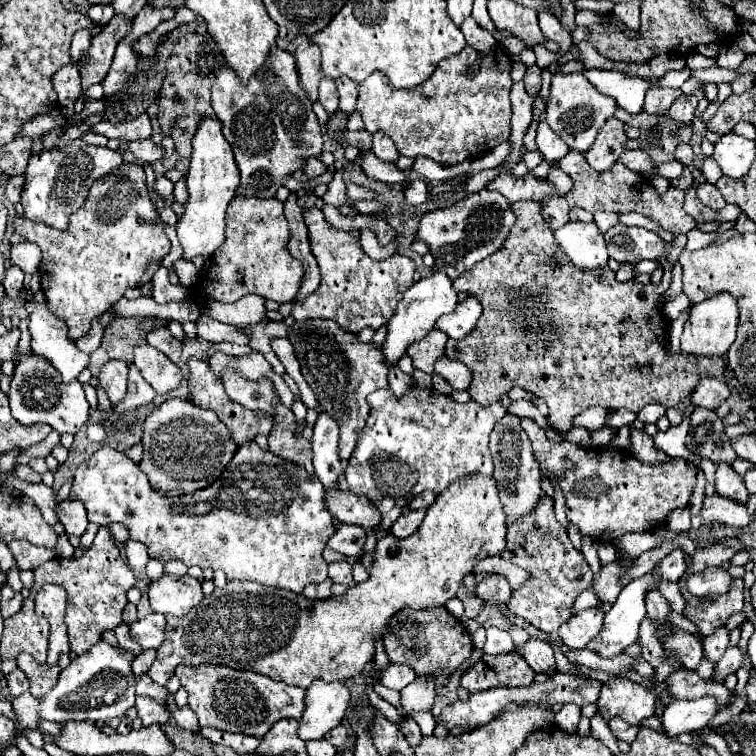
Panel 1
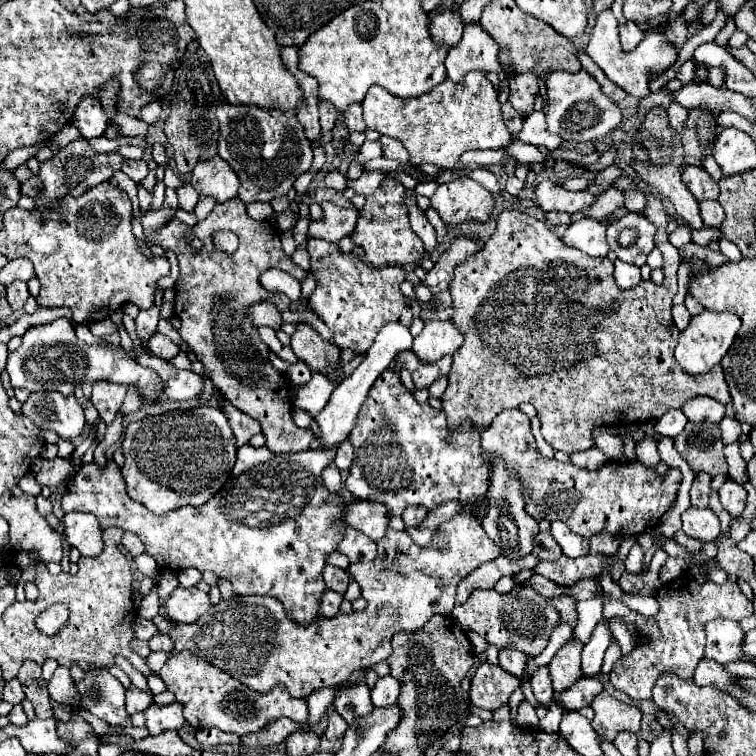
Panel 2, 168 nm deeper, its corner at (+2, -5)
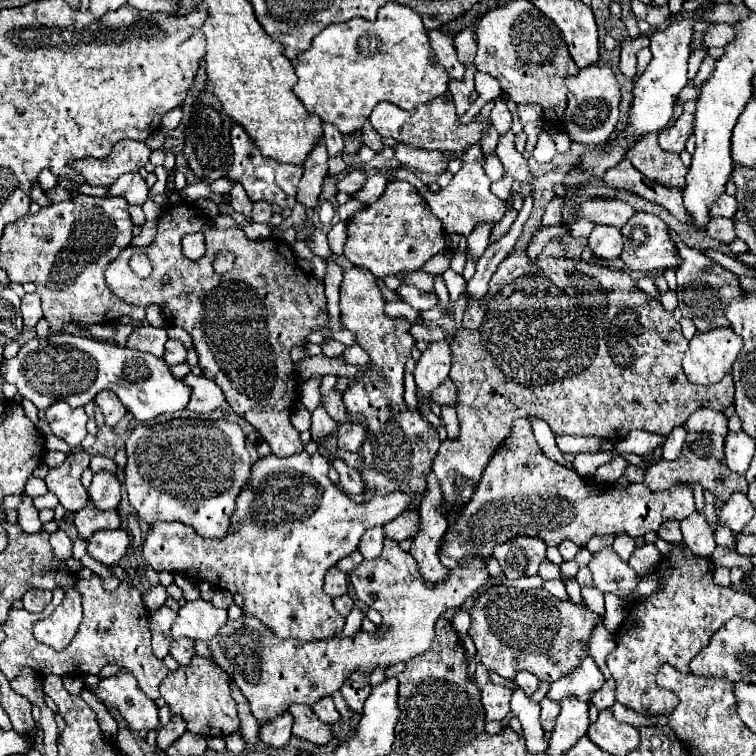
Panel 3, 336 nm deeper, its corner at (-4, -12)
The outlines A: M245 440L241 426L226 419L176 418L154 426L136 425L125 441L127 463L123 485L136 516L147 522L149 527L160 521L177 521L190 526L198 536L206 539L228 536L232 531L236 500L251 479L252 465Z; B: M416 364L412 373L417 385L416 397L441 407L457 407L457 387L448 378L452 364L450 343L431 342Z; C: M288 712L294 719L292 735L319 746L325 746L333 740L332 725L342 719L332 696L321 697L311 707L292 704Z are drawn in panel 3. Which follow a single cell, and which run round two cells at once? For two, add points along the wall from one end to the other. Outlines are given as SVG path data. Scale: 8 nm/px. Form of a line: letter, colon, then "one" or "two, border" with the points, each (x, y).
A: one
B: two, border (447, 376), (431, 393), (432, 401)
C: two, border (310, 707), (319, 718), (331, 725)

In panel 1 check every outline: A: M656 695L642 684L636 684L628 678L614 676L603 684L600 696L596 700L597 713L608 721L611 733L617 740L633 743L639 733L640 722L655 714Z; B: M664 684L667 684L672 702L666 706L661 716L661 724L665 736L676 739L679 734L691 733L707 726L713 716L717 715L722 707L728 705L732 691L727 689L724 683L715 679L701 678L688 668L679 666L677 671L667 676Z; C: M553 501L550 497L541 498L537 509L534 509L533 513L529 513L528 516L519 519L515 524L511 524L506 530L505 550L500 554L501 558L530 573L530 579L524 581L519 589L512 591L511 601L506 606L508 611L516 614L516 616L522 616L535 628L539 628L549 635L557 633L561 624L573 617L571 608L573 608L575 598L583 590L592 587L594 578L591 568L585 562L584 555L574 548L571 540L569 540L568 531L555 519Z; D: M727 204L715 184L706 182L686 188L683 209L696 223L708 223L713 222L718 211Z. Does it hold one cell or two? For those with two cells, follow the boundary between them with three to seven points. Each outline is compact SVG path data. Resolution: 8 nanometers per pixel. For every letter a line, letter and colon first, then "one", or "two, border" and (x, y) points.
A: two, border (608, 721), (611, 717), (620, 716), (629, 723), (637, 723), (639, 725)
B: two, border (672, 699), (689, 700), (709, 695), (722, 706)
C: one
D: two, border (696, 185), (695, 192), (698, 199), (703, 204), (717, 211)

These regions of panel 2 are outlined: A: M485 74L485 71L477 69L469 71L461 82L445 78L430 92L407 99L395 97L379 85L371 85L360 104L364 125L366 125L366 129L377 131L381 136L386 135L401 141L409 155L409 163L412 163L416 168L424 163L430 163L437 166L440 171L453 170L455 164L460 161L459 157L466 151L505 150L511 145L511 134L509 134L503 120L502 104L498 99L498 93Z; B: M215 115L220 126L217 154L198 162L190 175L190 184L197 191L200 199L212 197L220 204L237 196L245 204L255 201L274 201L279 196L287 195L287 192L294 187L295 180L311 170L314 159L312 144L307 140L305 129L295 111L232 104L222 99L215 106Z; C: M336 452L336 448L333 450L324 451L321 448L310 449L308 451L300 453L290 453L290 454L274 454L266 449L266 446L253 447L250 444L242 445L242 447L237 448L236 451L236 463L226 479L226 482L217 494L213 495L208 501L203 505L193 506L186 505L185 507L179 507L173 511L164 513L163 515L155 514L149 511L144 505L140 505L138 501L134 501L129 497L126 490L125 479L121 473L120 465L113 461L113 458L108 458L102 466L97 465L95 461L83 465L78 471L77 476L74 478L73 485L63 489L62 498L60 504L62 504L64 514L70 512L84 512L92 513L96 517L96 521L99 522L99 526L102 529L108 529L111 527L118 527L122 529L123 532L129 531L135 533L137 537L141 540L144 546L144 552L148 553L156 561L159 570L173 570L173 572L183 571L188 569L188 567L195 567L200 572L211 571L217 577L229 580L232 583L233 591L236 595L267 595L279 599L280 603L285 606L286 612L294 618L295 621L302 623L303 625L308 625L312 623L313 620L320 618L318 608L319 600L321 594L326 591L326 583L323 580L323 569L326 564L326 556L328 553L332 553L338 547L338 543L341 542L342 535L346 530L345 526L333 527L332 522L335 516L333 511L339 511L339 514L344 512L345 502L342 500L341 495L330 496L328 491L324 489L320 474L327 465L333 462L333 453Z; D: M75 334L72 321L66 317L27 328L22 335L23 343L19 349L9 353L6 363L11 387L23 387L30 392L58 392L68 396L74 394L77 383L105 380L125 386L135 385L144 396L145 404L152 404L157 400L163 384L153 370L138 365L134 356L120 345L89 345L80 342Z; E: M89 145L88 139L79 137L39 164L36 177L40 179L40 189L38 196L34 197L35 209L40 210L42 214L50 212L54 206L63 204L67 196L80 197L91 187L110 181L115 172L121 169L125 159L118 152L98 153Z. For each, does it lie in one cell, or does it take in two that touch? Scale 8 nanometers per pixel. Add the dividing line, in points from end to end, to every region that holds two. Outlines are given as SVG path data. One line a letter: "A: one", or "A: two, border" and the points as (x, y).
A: one
B: two, border (217, 154), (238, 176), (238, 195)
C: one
D: one
E: one

